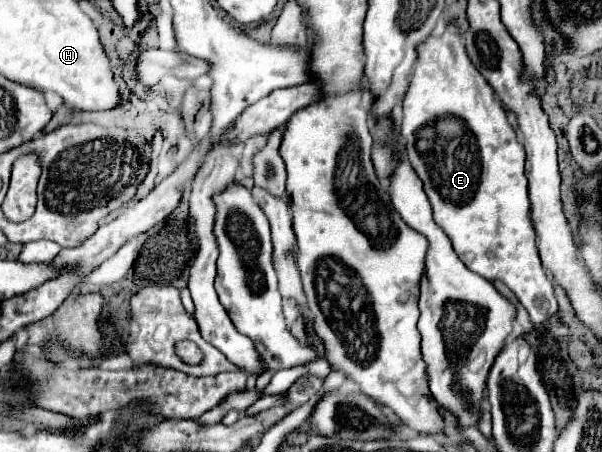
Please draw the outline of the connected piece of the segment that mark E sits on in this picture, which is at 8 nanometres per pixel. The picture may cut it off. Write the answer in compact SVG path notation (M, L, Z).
M449 25L441 37L429 37L417 51L417 67L403 101L401 135L407 143L407 159L423 181L433 207L433 219L451 237L455 253L467 269L489 281L499 279L511 289L521 289L513 291L515 297L527 309L533 325L543 325L557 313L557 299L535 247L535 231L529 219L525 150L517 145L517 135L507 121L503 105L495 101L491 85L471 65L457 27Z

